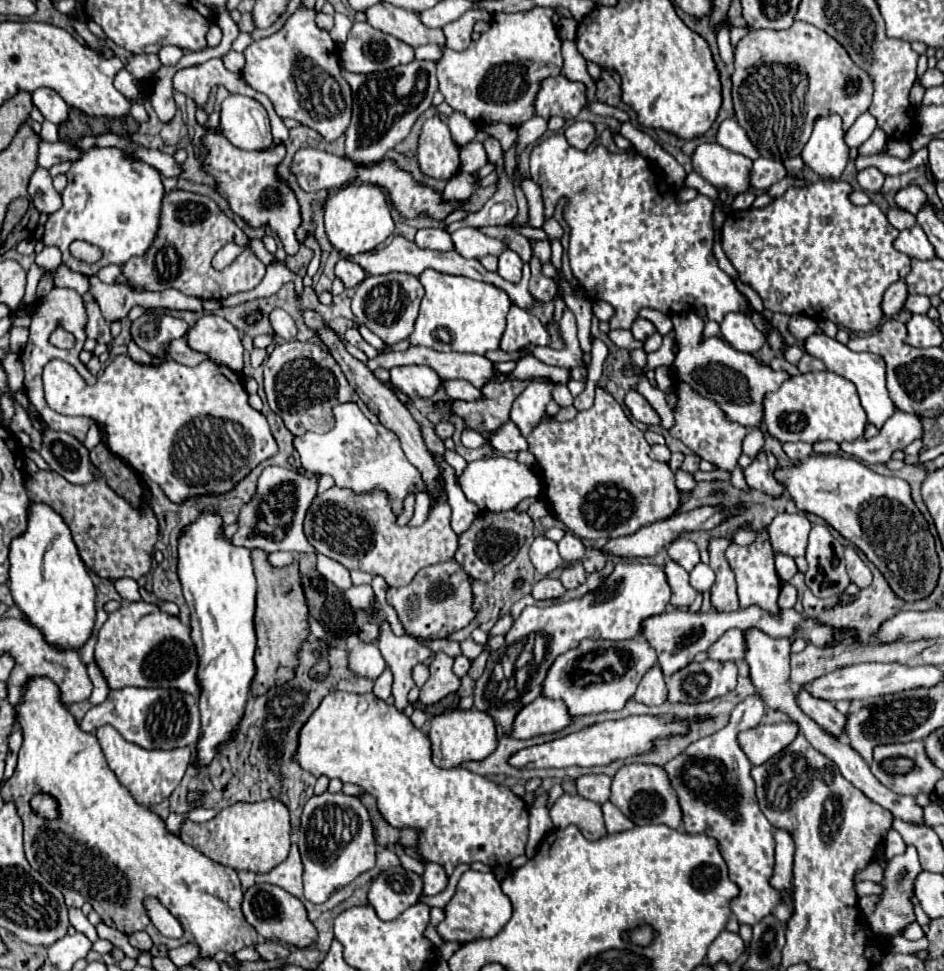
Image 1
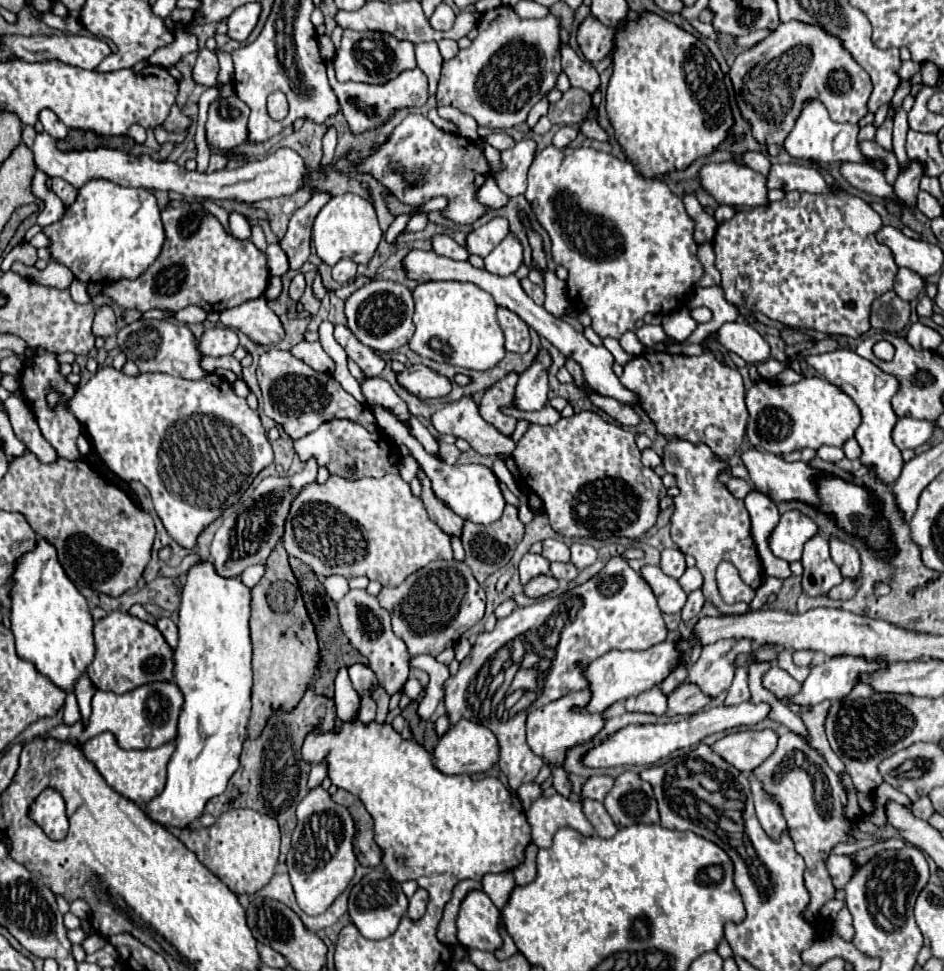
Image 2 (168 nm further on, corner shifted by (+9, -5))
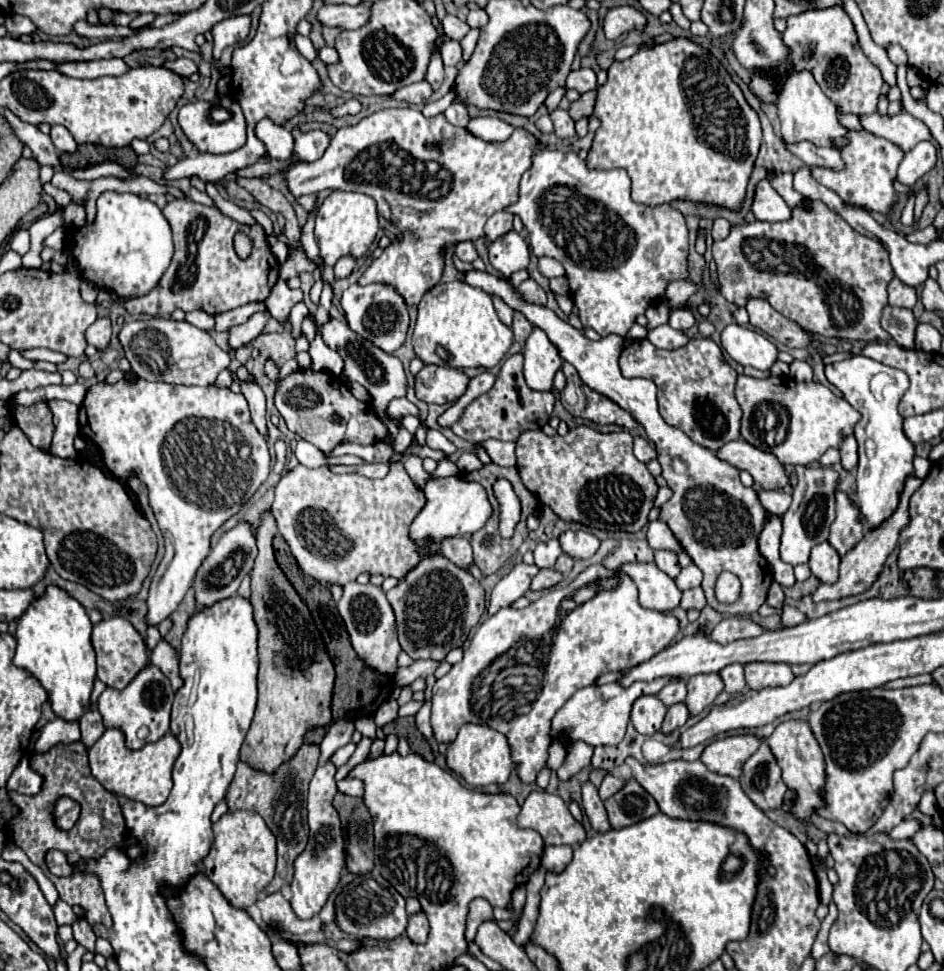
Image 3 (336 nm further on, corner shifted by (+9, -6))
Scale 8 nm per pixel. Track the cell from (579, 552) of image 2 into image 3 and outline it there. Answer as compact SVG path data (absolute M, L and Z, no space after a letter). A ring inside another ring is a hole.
M566 530L564 534L560 534L558 540L562 550L572 558L590 558L600 546L600 540L594 534L588 534L584 530L576 530L576 532Z

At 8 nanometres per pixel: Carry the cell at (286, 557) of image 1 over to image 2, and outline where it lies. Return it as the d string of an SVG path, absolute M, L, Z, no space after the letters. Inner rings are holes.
M252 565L252 567L248 567L248 569L240 575L240 579L242 579L242 583L244 583L246 587L254 587L254 585L262 579L264 571L266 571L266 565Z

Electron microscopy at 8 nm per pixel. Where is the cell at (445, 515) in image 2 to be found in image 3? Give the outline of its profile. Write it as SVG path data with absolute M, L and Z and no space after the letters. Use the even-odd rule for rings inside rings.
M468 538L466 540L446 540L446 544L442 544L442 556L446 556L452 564L464 570L468 570L474 564L472 546Z

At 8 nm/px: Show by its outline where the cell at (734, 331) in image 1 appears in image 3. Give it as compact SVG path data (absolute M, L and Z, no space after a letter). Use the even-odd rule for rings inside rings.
M738 324L722 330L722 348L738 364L758 370L770 370L778 358L776 346L766 336Z

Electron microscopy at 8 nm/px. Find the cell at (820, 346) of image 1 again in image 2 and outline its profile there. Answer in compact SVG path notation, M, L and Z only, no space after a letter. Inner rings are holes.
M836 349L832 353L820 353L820 355L808 355L806 357L808 365L812 365L822 377L826 377L830 383L842 387L858 405L860 413L862 413L862 423L856 429L856 441L862 447L862 465L870 465L872 473L884 481L884 483L894 483L902 471L902 455L900 449L894 447L894 441L890 437L894 423L896 423L896 415L892 411L890 399L894 397L894 393L898 391L898 381L892 375L886 375L884 371L880 371L874 363L870 363L868 359L862 359L860 355L856 355L854 351L848 349ZM882 379L884 385L876 387L876 381Z

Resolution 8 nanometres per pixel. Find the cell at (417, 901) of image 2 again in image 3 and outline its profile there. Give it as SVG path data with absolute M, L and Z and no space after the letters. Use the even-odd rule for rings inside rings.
M424 912L410 916L408 928L406 928L406 936L408 936L414 944L424 944L426 938L428 938L428 930L430 930L430 924L428 924L428 918L424 916Z

